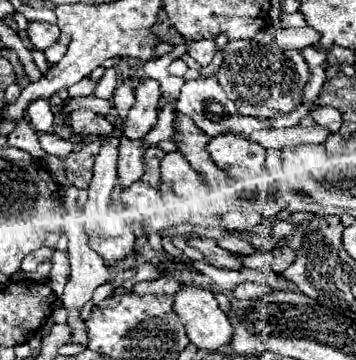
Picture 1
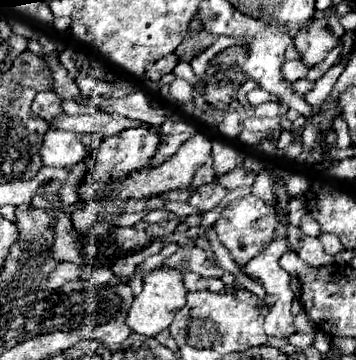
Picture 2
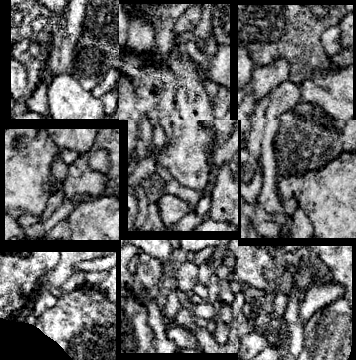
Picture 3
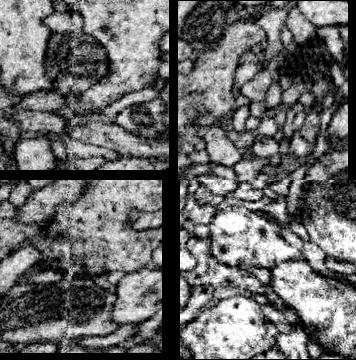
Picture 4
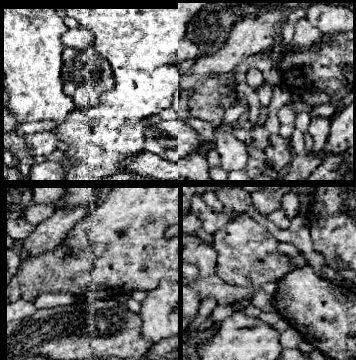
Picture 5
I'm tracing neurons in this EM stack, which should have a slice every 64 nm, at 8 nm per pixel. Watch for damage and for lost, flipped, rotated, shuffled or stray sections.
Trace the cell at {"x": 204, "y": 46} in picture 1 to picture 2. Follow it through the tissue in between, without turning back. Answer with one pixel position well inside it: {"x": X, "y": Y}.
{"x": 159, "y": 69}

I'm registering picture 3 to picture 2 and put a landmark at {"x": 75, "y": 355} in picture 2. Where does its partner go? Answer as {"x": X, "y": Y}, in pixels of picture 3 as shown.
{"x": 56, "y": 13}

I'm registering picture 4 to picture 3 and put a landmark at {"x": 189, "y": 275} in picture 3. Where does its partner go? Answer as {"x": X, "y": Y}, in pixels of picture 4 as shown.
{"x": 261, "y": 142}

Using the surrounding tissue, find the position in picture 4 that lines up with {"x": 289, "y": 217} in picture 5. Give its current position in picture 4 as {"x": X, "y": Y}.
{"x": 283, "y": 209}

